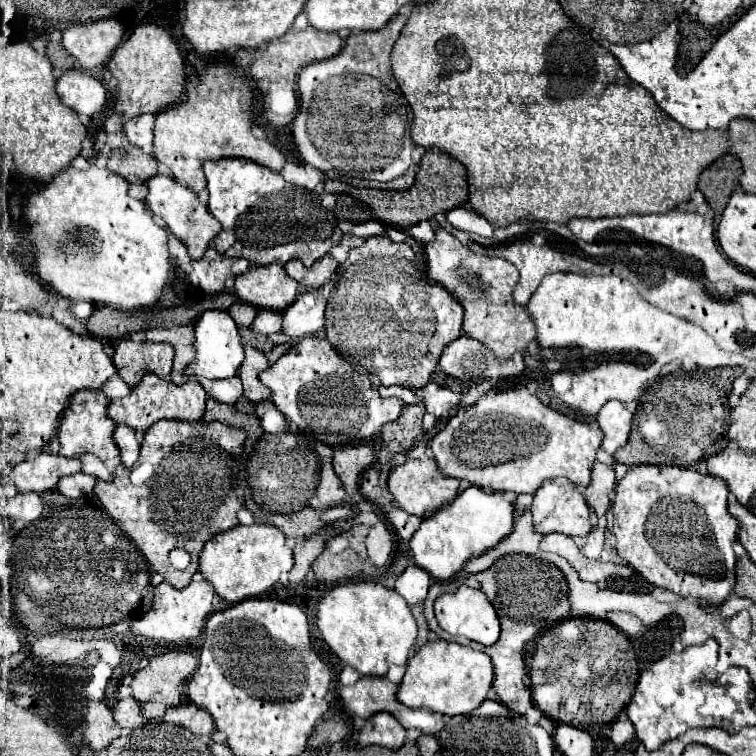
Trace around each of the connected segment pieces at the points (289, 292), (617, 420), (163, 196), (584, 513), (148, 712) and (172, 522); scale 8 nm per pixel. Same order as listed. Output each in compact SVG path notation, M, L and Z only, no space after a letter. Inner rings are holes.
M282 264L250 268L234 282L236 294L254 308L282 312L298 296L298 282L292 280Z
M618 400L606 402L598 412L598 424L604 432L602 448L610 456L614 456L614 452L628 442L630 430L632 430L632 418L634 414Z
M154 176L146 182L148 186L148 196L146 196L146 204L152 210L154 216L158 216L166 228L172 230L172 234L186 246L188 256L192 260L200 260L206 252L206 248L210 246L210 242L216 238L216 234L220 232L220 224L216 222L216 218L208 212L208 208L204 204L200 204L198 196L194 192L190 192L186 186L178 184L174 178L170 176Z
M554 478L554 480L546 480L534 494L534 502L530 508L532 516L534 516L534 530L542 536L552 534L552 532L560 532L566 536L586 536L592 526L588 522L590 518L590 508L584 500L584 496L580 494L580 490L570 484L566 478Z
M166 652L162 656L154 656L144 670L134 674L134 680L130 684L132 696L142 708L142 716L160 718L166 712L166 708L178 706L180 696L184 692L184 682L194 674L196 668L198 668L198 658L190 652Z
M156 422L146 434L140 448L138 464L132 470L126 466L118 466L112 482L98 482L94 494L100 498L102 506L110 512L112 520L130 536L130 539L142 552L144 558L152 564L152 568L166 578L174 588L186 588L192 580L192 574L198 570L198 558L204 544L238 524L238 510L242 508L236 496L234 486L234 468L236 460L242 454L244 444L242 430L234 430L230 426L222 426L220 422ZM174 548L184 548L190 552L192 562L186 570L176 570L168 554Z

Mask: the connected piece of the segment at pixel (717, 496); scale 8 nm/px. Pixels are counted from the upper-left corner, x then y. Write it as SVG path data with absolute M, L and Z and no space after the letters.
M638 464L638 466L630 466L626 476L616 484L616 496L614 496L614 504L612 504L612 512L614 512L614 526L612 526L612 536L616 538L616 552L624 558L624 562L628 566L632 566L642 578L646 578L650 584L660 586L664 590L670 590L674 594L682 594L682 596L692 596L698 600L706 600L706 606L718 606L718 602L724 602L728 598L728 594L734 588L736 582L736 554L732 544L738 538L738 520L728 512L728 504L726 504L726 496L728 496L728 488L726 482L722 478L710 476L710 474L700 474L694 468L682 468L682 466L652 466L652 464Z

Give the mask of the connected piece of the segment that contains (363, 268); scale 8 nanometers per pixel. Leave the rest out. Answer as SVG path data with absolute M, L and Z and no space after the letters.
M388 236L366 238L364 244L350 250L346 262L336 270L334 290L326 308L326 338L346 362L370 372L372 376L382 376L374 374L378 370L392 370L396 376L394 384L412 390L430 382L442 350L460 336L464 318L462 304L440 284L428 284L424 274L426 268L420 264L426 264L426 258L414 252L406 242L396 244Z

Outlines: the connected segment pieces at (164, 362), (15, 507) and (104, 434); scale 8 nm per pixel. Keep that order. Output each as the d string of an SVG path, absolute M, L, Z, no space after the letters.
M122 340L116 346L114 364L118 368L120 378L130 386L138 386L146 372L154 372L156 376L168 376L172 370L174 348L166 342L132 342Z
M16 494L6 502L4 516L10 520L34 522L42 514L42 500L38 494Z
M82 390L78 394L74 394L70 406L66 408L66 414L62 416L62 424L60 424L60 454L66 458L76 458L80 454L94 454L98 456L102 462L110 460L110 458L118 458L120 450L112 438L116 424L106 416L106 406L108 400L104 396L102 390Z

